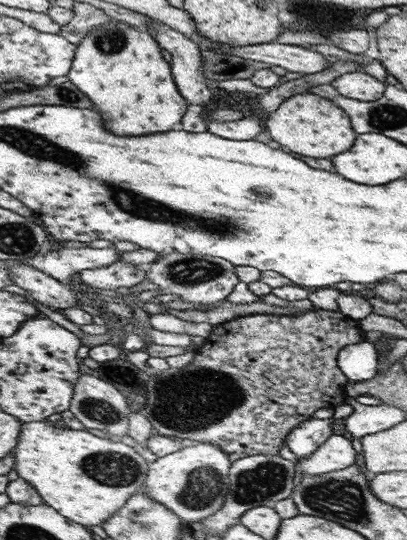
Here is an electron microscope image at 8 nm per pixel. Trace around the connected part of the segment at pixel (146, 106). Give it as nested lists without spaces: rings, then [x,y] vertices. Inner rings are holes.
[[[121,21],[107,23],[89,30],[78,43],[73,70],[67,74],[100,112],[106,128],[116,136],[142,136],[154,132],[176,130],[188,104],[176,90],[176,78],[164,60],[161,45],[149,32],[140,32]]]

